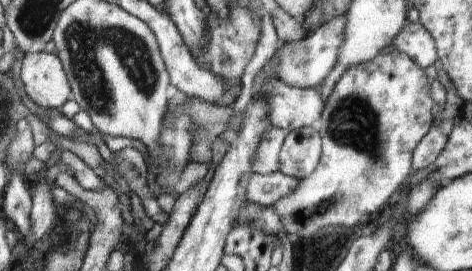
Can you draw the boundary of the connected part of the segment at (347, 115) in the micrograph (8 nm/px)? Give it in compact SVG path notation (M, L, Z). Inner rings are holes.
M396 48L390 53L380 53L373 60L349 67L336 83L334 90L329 98L325 101L320 119L317 123L319 134L321 135L321 158L314 171L303 180L299 180L298 187L286 197L279 199L274 207L277 214L280 216L284 231L288 231L290 235L296 233L296 237L310 237L312 233L316 233L316 229L328 227L328 225L346 225L354 227L359 221L361 223L367 221L368 215L391 205L397 194L404 189L409 177L412 173L412 151L418 145L418 142L430 131L435 119L432 116L432 107L434 100L430 94L430 79L426 77L424 68L421 68L407 53L398 51Z

